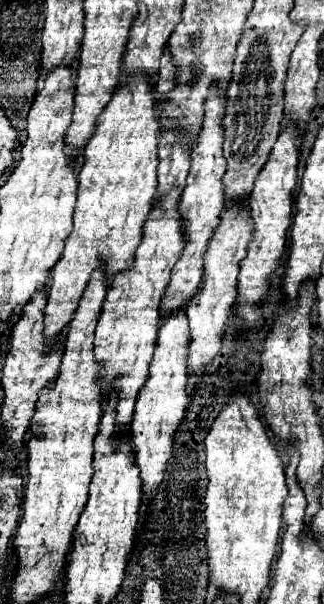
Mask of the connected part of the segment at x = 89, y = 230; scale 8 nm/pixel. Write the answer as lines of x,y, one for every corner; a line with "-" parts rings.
136,76
130,84
122,84
106,110
98,118
98,130
90,138
84,148
84,166
78,174
78,202
74,210
74,230
66,240
64,254
60,262
52,268
52,284
48,286
48,302
44,308
44,336
46,336
46,350
52,348
52,342
60,336
60,332
72,322
78,302
90,282
90,272
98,266
104,268
104,278
110,280
132,268
132,260
136,256
136,248
142,240
142,228
152,208
152,200
156,196
156,166
158,166
158,122
156,122
156,100
152,84
148,76

